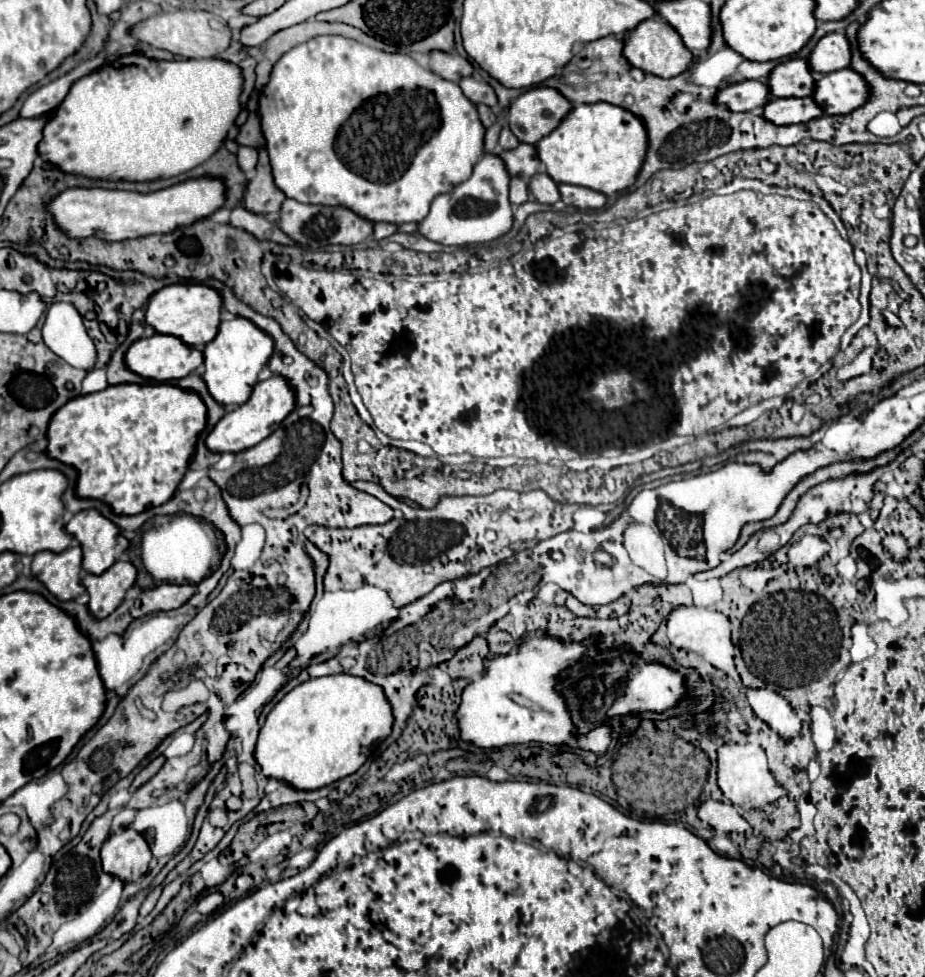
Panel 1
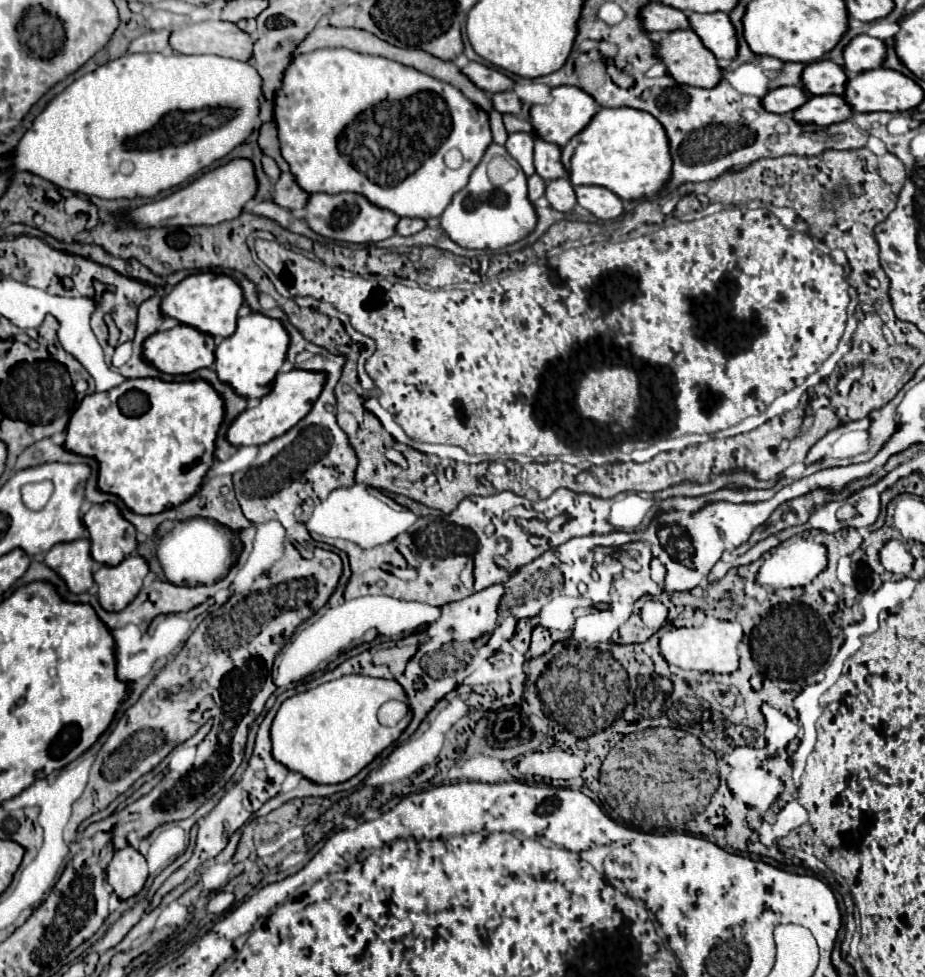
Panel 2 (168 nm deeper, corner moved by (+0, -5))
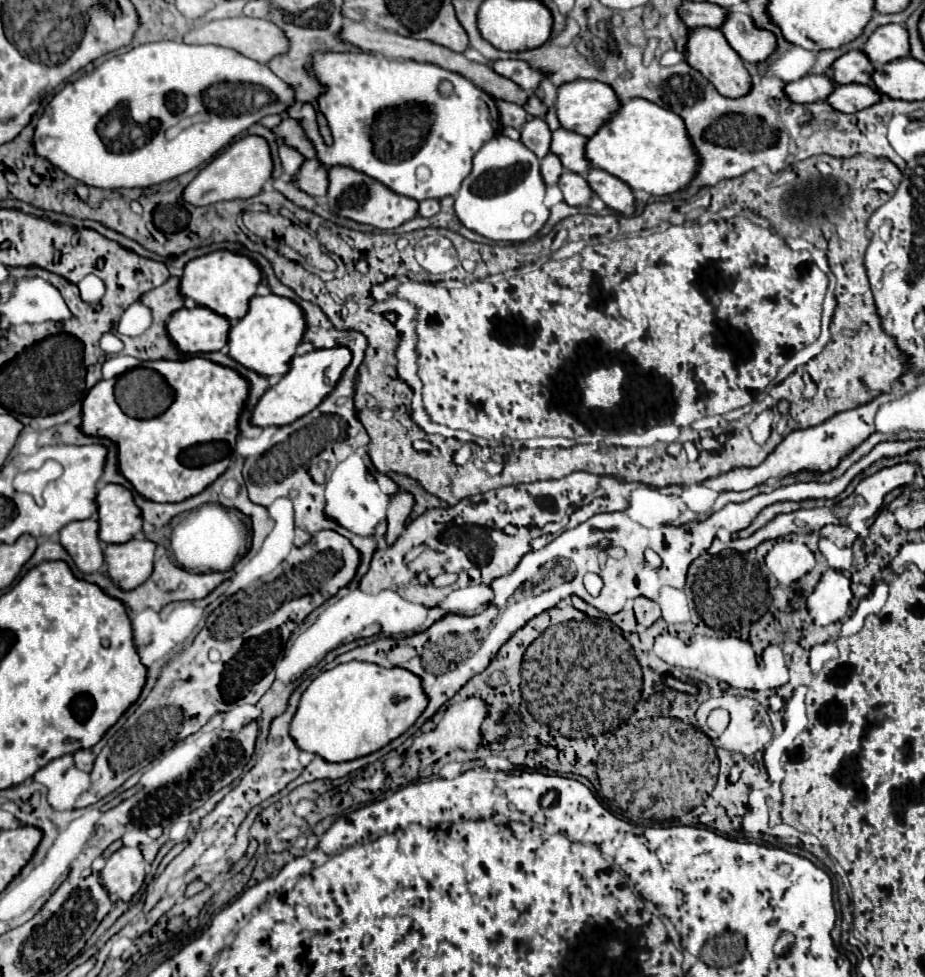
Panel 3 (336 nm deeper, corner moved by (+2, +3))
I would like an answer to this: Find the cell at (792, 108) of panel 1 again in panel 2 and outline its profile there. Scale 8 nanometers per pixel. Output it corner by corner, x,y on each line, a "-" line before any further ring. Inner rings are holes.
811,96
807,104
793,112
793,118
801,124
815,122
819,126
829,126
835,122
849,120
851,114
853,108
845,102
843,96

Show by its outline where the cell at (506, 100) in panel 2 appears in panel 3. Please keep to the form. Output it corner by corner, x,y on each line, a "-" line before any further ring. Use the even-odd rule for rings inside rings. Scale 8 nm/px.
531,94
527,98
527,102
523,104
523,110
529,112
529,114
533,114
533,116
543,116
545,114
545,106
543,106
543,102
535,94

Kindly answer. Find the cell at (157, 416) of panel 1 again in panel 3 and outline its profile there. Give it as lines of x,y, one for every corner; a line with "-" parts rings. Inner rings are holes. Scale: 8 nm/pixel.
201,356
175,362
155,360
149,362
149,366
161,372
161,376
169,384
169,392
173,392
173,400
169,400
169,408
161,416
149,420
125,416
113,396
115,380
101,380
89,390
87,398
83,400
81,432
87,436
107,438
117,446
117,468
143,498
153,502
181,502
203,492
231,464
231,452
237,442
237,420
247,398
247,382
235,370
223,368

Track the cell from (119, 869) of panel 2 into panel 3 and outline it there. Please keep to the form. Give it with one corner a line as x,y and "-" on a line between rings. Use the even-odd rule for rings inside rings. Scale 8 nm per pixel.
121,846
101,870
109,894
129,902
145,880
145,860
139,848

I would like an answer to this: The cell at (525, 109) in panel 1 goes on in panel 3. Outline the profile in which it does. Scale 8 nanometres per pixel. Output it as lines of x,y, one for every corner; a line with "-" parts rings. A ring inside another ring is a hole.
573,80
569,84
561,84
557,88
557,102
555,102
555,110
557,110
557,118
561,128
577,132
581,136
593,136
597,132
597,128
601,124
605,124
609,120
609,116
619,108
619,98
615,96
615,92
597,80

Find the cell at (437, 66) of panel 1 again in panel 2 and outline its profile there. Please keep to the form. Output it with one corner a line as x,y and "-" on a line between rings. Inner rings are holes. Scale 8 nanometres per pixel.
469,62
469,66
463,68
463,74
467,74
473,84
477,84
479,88
483,88
489,94
507,92
507,90
513,90
513,86
515,86
513,80
509,76
505,76
503,72
489,68
485,64
477,64
477,62

